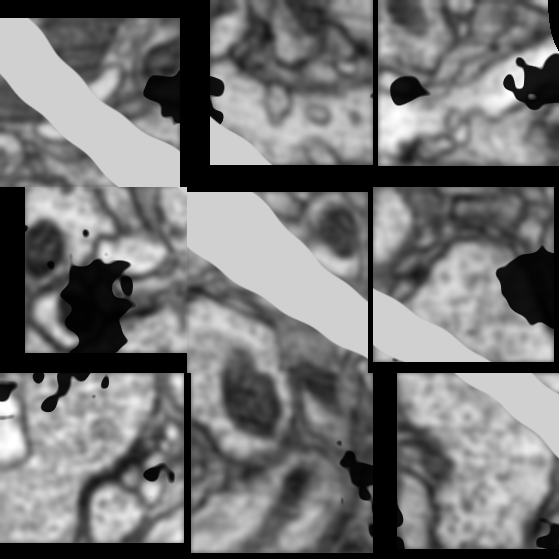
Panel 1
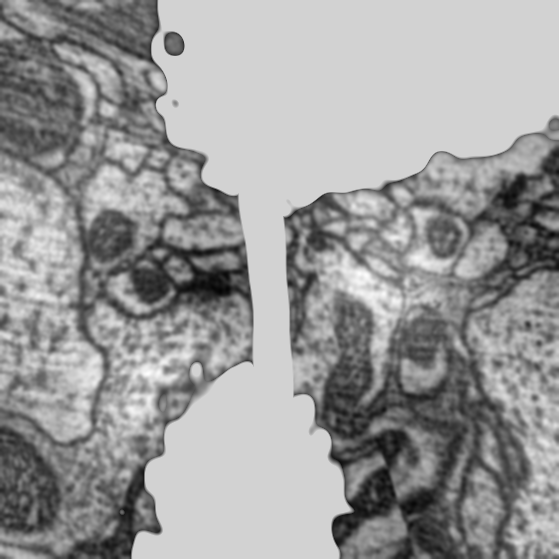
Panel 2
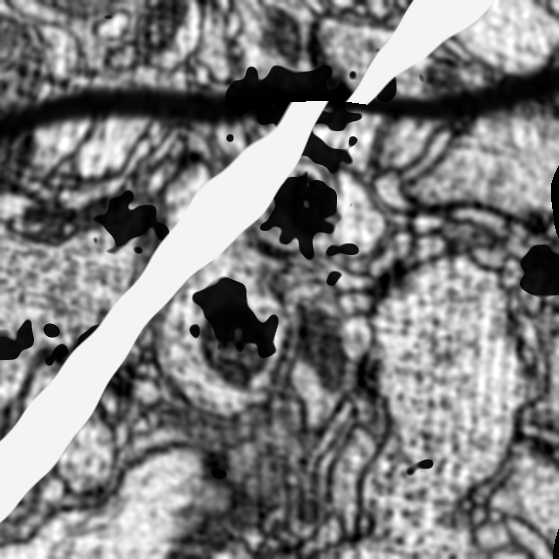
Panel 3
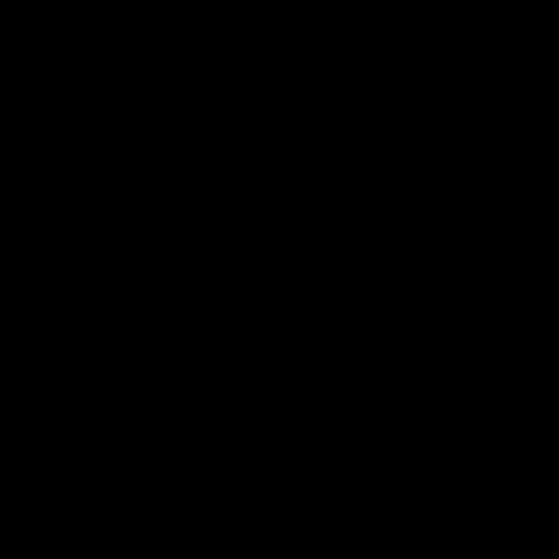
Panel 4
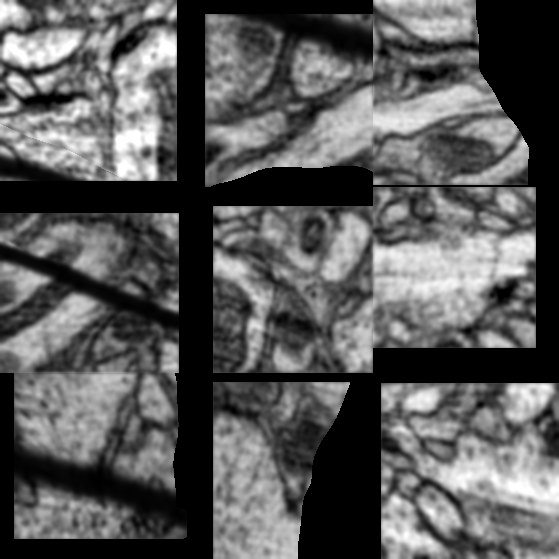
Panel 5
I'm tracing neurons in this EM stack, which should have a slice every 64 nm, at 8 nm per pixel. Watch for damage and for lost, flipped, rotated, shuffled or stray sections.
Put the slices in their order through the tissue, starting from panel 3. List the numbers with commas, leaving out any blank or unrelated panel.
3, 1, 2, 5

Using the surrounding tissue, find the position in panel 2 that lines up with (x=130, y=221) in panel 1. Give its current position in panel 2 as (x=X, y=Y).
(x=205, y=199)

